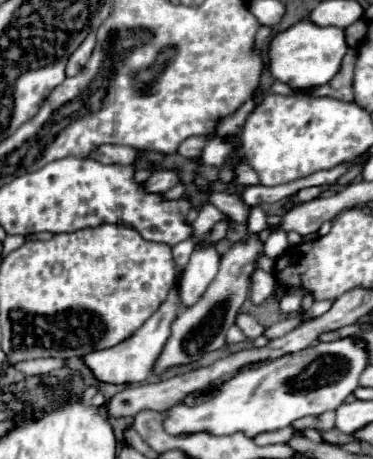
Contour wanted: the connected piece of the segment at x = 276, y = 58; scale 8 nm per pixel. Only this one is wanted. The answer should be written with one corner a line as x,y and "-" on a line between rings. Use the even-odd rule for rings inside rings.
304,19
278,31
268,47
268,67
276,81
282,81
294,89
298,87
318,87
328,83
340,69
340,61
348,45
344,41
344,29
338,27
318,27

